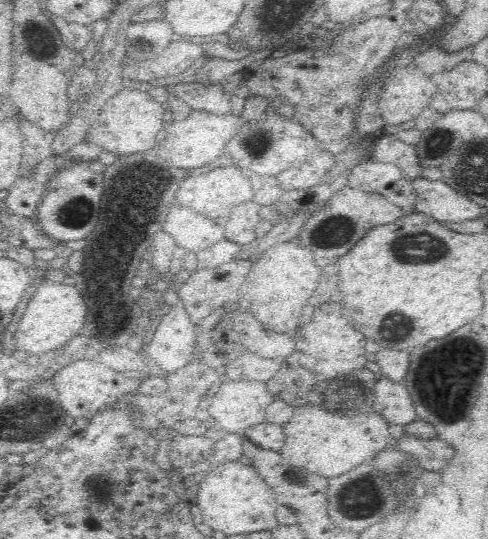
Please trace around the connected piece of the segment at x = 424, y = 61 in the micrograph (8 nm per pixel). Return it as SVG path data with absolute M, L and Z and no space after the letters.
M434 46L426 51L420 51L415 56L414 63L428 76L452 69L460 62L472 59L472 46L455 52L448 52L442 46Z

